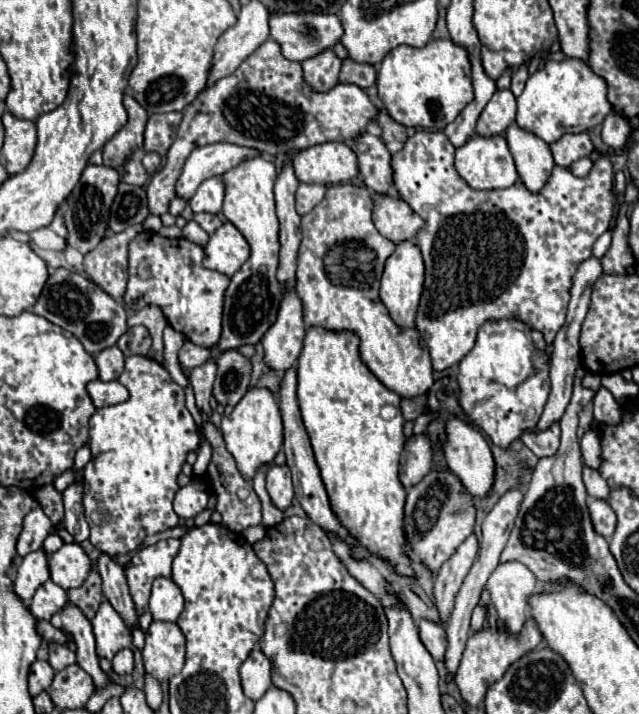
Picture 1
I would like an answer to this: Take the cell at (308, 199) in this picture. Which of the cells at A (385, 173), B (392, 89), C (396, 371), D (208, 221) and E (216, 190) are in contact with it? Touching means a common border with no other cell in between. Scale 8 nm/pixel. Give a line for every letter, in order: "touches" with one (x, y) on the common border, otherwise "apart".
A: apart
B: apart
C: touches (316, 204)
D: apart
E: apart

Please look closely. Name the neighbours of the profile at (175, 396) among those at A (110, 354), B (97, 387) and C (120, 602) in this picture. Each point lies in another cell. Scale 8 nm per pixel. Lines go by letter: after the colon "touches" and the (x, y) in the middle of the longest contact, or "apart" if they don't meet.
A: touches (122, 369)
B: touches (118, 402)
C: touches (108, 554)

